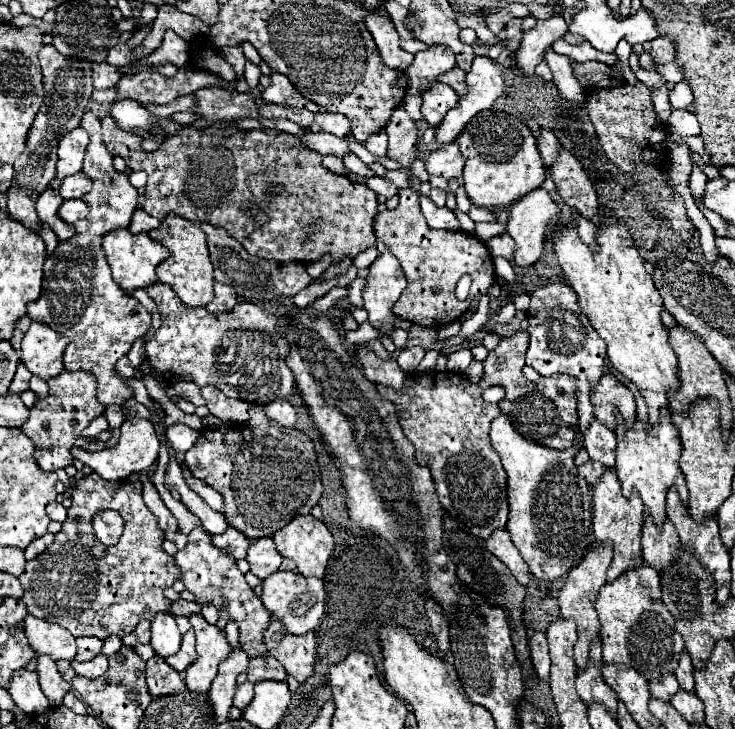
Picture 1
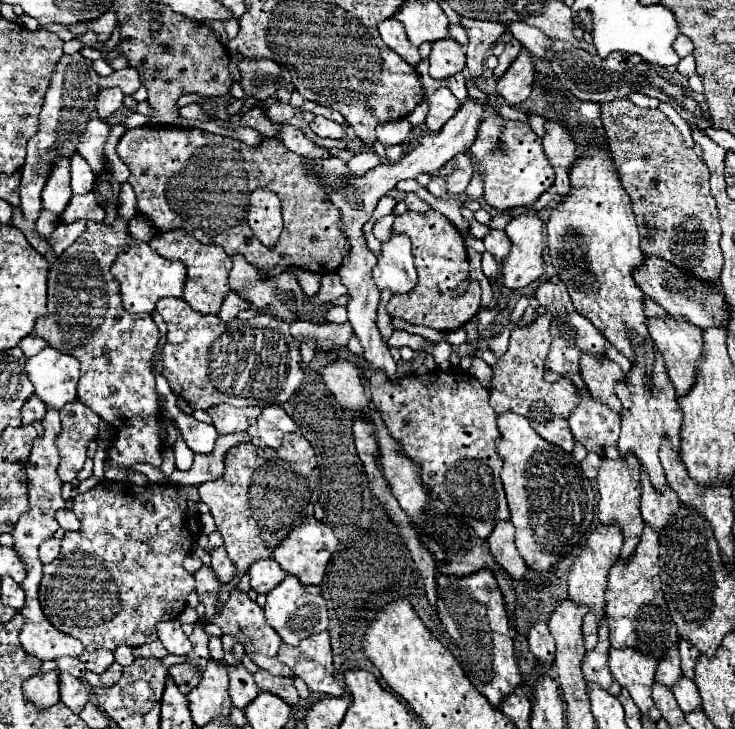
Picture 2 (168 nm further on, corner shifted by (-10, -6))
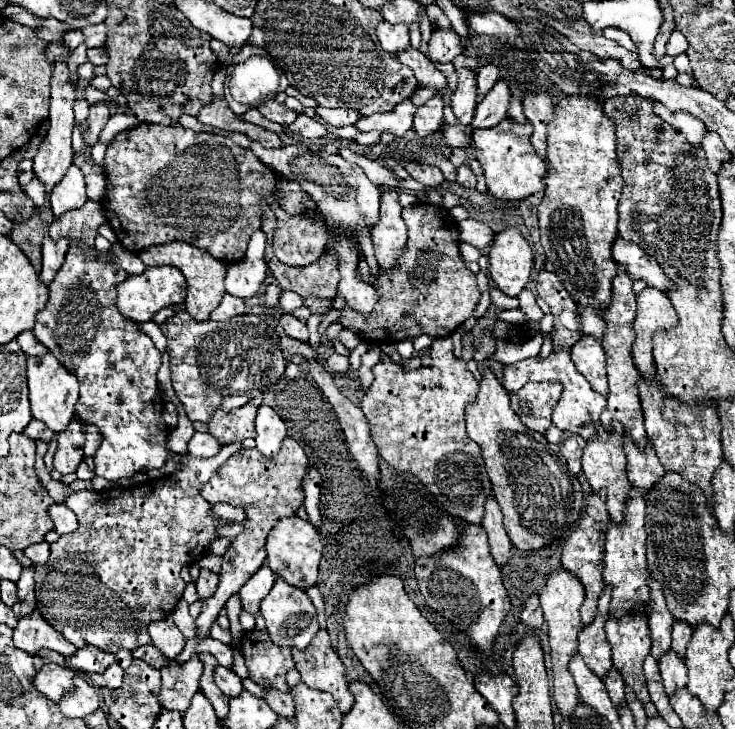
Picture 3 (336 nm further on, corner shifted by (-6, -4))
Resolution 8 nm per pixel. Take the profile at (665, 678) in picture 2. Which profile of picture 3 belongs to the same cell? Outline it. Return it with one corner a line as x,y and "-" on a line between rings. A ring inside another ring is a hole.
656,582
650,584
652,588
652,616
650,616
650,632
652,632
652,656
660,660
664,654
670,652
670,636
672,636
672,624
674,616
670,616
670,610
666,608
662,590

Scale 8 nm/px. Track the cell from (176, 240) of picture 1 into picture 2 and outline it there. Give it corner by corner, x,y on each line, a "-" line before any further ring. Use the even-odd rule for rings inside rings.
170,230
164,234
154,234
150,238
150,248
168,260
180,260
188,268
188,278
184,286
184,300
200,314
218,314
222,300
230,292
228,274
232,268
232,260
222,250
222,246
216,244
202,244
184,230

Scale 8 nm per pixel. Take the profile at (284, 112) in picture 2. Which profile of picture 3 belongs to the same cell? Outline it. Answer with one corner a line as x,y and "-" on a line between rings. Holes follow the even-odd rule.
266,100
258,106
260,114
272,122
278,122
278,124
290,124
298,118
298,112
296,110
290,110
286,108
284,104
278,104
276,100

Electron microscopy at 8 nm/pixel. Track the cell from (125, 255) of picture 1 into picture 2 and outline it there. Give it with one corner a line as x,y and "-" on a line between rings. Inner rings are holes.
144,242
130,244
130,248
118,256
110,272
120,284
120,296
122,296
124,308
132,314
152,314
160,298
168,298
168,296
180,298
182,286
186,282
186,266
182,262
160,258

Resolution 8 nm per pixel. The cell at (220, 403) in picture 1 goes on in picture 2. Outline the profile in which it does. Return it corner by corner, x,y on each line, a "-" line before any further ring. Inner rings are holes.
214,406
212,410
208,410
212,424
216,426
218,434
232,434
232,432
240,432
240,430
248,430
258,414
262,412
260,406
250,406
250,408
234,408
234,406

